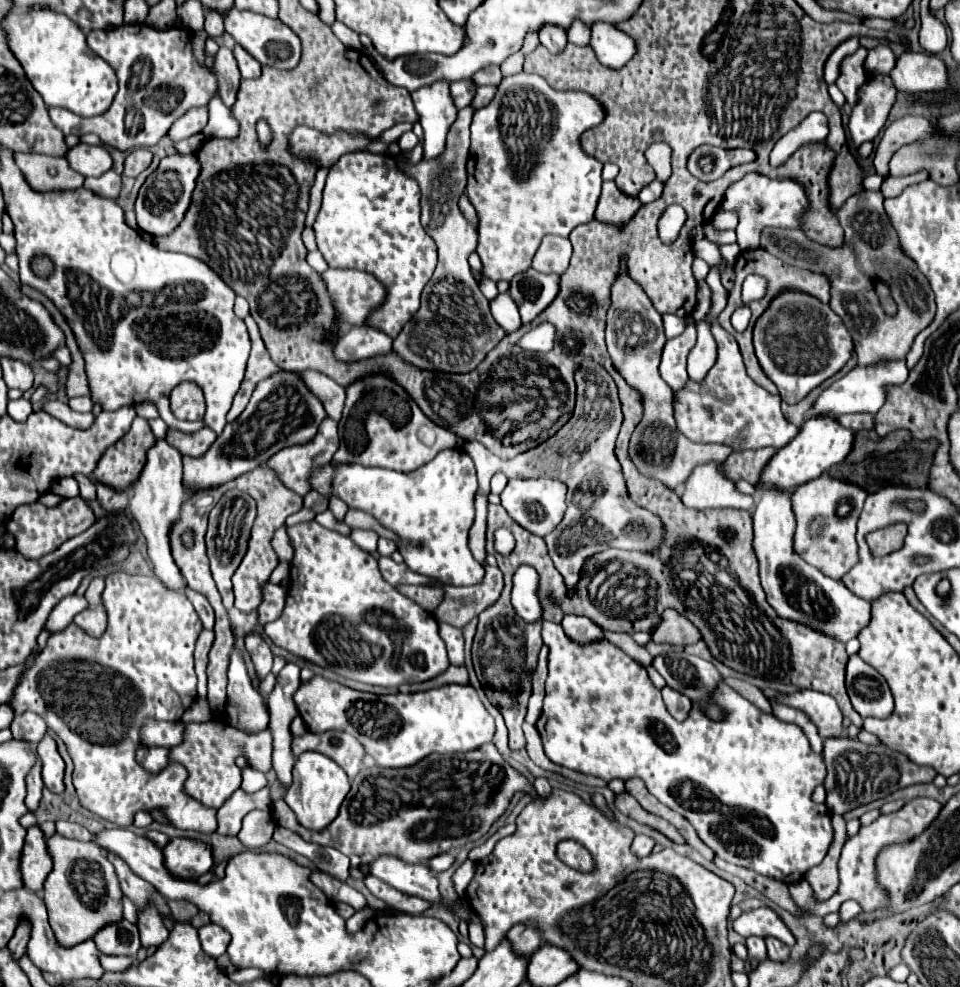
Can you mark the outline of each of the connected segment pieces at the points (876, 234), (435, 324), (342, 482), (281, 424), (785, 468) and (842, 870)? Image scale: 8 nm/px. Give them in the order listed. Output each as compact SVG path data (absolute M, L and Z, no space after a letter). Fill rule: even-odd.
M918 172L904 177L887 176L881 192L860 190L850 196L838 210L838 222L846 232L846 242L838 250L824 248L812 240L808 240L798 230L784 230L784 228L764 228L760 234L760 248L768 250L772 256L778 256L786 264L808 268L812 272L826 272L832 284L832 300L830 308L842 318L844 326L848 328L854 354L858 358L856 366L874 366L890 360L906 360L906 354L916 338L934 318L936 304L934 294L926 278L918 272L914 262L902 258L898 254L898 246L894 246L894 232L886 222L886 212L882 208L882 194L884 198L893 198L900 195L909 185L928 179L926 172ZM878 276L890 282L892 298L898 304L898 314L894 318L886 316L880 310L880 302L872 288L872 278Z
M470 105L458 112L462 120L458 118L452 124L446 152L438 162L418 162L412 166L401 155L394 156L398 167L414 176L422 190L422 226L438 246L438 266L422 292L422 306L394 340L396 354L420 370L440 370L454 374L470 372L504 338L504 330L494 322L488 310L488 300L480 292L478 282L474 280L468 266L468 256L476 250L478 234L466 226L466 220L458 210L458 194L462 194L466 186L466 160L469 158L473 114Z
M442 450L422 468L402 474L360 464L316 466L310 472L312 490L326 498L340 498L348 508L372 514L382 526L400 534L406 546L400 550L406 566L422 576L442 584L472 586L484 578L484 568L474 560L468 548L468 530L474 522L474 496L478 490L472 458L458 450Z
M274 372L266 380L258 382L246 410L236 422L226 426L224 444L216 442L202 458L184 458L184 486L188 488L188 494L194 494L192 488L210 488L230 482L260 466L266 458L270 458L270 454L282 450L282 446L314 438L322 418L326 418L322 402L312 390L308 390L298 372Z
M808 418L802 424L800 432L770 458L770 462L766 464L766 468L760 474L758 488L774 486L776 490L792 490L796 486L802 486L804 482L818 478L830 466L834 466L846 458L846 454L852 448L852 438L854 438L854 432L838 426L838 422L834 418Z
M914 798L914 800L906 802L898 812L892 812L888 816L880 816L870 826L860 828L860 832L854 838L850 838L842 848L842 854L838 860L840 884L838 884L836 894L828 900L818 900L812 886L806 880L798 880L798 882L788 884L792 900L802 910L816 914L816 916L826 916L830 912L838 912L838 908L846 900L856 900L862 906L862 912L866 912L866 914L872 914L874 910L886 910L890 906L890 896L886 890L882 890L880 882L876 880L876 856L878 856L878 852L886 846L906 844L906 842L912 842L914 838L918 838L922 834L922 830L930 828L930 824L936 820L940 810L942 810L942 806L932 798Z

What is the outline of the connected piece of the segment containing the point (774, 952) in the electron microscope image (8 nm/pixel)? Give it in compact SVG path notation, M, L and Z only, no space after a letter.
M766 938L766 946L768 946L768 958L774 962L786 962L790 958L788 946L778 942L776 938Z

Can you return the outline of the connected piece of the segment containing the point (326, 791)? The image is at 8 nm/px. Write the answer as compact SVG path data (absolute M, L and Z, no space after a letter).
M304 752L296 758L292 768L292 784L286 790L284 802L292 808L298 822L308 830L324 830L336 816L342 800L350 790L350 780L346 772L328 756L320 752Z

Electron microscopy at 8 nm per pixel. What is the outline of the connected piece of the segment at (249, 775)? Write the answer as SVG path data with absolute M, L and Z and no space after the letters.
M244 768L244 774L242 774L244 782L242 782L242 790L246 790L246 794L254 794L258 790L262 790L268 782L266 782L266 776L262 772L254 772L250 768Z

